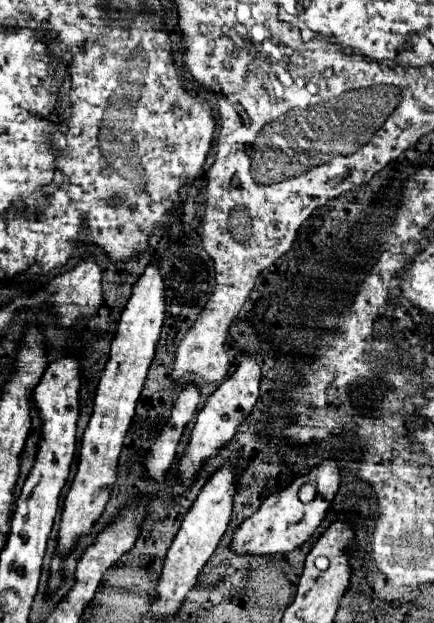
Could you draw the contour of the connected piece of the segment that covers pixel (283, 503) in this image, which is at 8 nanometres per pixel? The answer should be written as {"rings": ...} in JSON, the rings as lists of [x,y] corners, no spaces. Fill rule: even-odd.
{"rings":[[[325,460],[321,466],[313,468],[307,476],[301,476],[297,480],[293,480],[293,484],[289,484],[285,490],[279,490],[271,496],[267,496],[259,510],[249,516],[233,534],[229,548],[235,554],[251,554],[251,556],[263,556],[263,554],[283,554],[283,552],[291,552],[295,548],[299,548],[303,542],[307,542],[311,538],[311,534],[317,530],[317,526],[321,524],[321,520],[325,518],[325,512],[335,496],[335,492],[339,490],[339,468],[335,460]],[[303,484],[313,484],[317,488],[317,496],[313,502],[303,504],[297,496],[299,488]]]}

